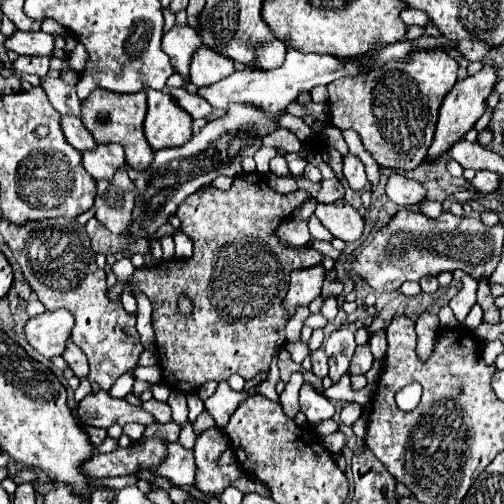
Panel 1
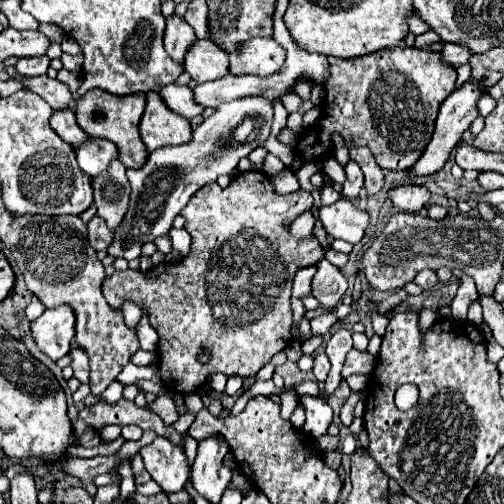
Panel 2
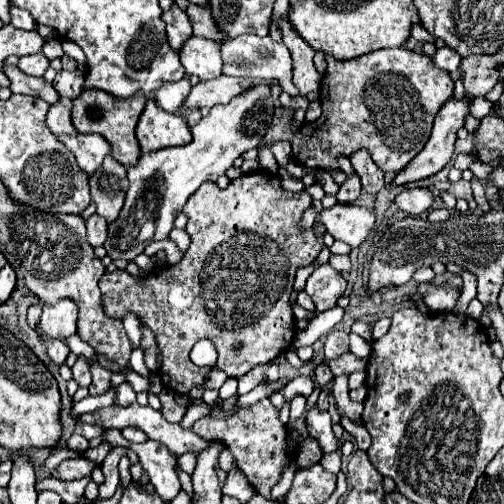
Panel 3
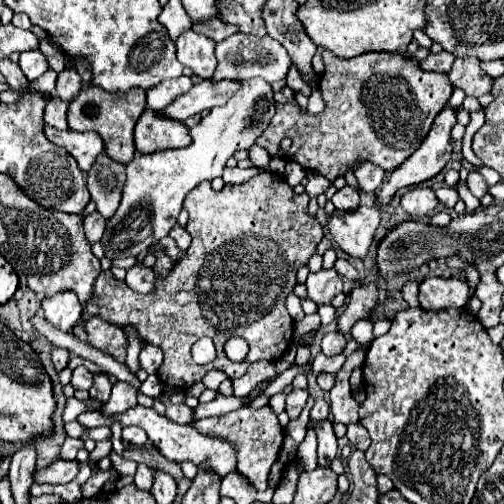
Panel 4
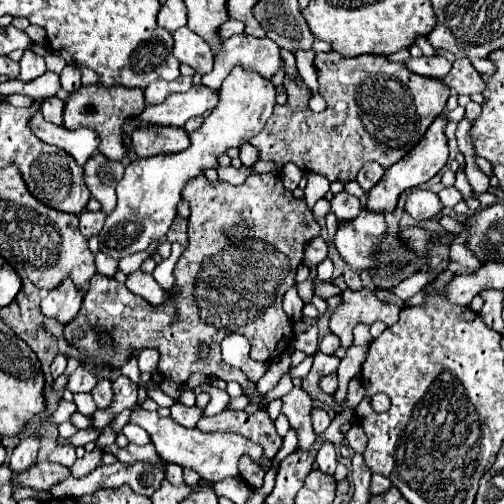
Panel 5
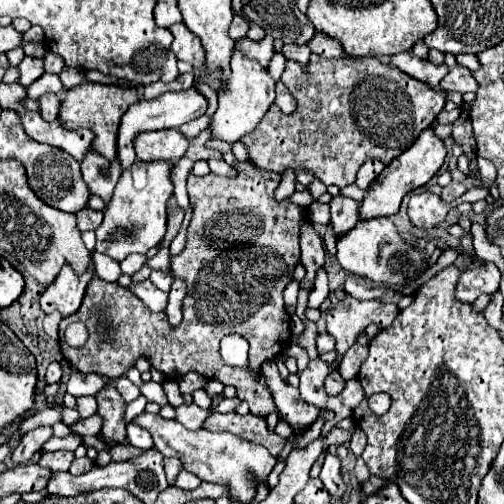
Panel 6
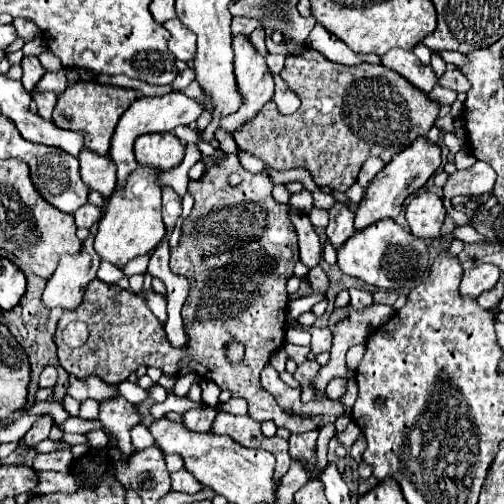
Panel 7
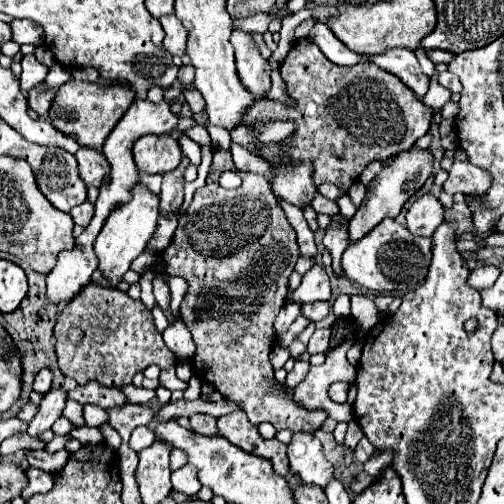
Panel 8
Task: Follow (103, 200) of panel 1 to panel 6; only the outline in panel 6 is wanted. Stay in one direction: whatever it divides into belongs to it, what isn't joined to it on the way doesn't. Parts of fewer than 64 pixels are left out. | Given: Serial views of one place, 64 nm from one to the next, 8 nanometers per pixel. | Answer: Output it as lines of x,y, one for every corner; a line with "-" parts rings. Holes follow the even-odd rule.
90,150
88,156
84,156
84,160
80,162
80,166
82,166
82,178
90,188
90,192
100,196
104,202
110,202
114,186
122,174
120,162
106,160
98,152

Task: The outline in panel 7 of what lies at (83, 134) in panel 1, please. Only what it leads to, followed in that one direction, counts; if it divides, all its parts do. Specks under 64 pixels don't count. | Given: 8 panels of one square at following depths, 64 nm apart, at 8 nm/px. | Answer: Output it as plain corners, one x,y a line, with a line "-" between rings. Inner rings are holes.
34,92
32,98
38,106
38,114
44,120
52,120
52,110
56,106
56,94
54,92

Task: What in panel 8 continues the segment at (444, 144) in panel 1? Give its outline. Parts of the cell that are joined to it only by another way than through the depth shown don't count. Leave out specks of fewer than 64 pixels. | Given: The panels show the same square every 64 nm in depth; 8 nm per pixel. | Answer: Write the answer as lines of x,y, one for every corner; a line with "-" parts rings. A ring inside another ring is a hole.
412,148
402,152
400,156
394,158
394,162
390,166
386,166
368,186
366,198
362,200
358,212
354,214
354,218
348,224
348,234
350,234
350,242
360,240
360,236
366,236
376,224
380,224
384,218
394,218
400,214
404,202
408,198
412,198
422,186
424,182
430,178
432,174
432,154
428,150
420,150
420,148

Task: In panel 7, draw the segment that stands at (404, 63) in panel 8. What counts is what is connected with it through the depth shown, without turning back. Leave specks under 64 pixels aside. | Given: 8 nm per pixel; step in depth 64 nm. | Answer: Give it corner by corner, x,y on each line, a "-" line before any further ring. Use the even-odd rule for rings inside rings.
392,48
384,56
380,56
380,64
404,76
412,86
416,86
424,94
428,94
438,82
434,70
430,66
422,66
412,50

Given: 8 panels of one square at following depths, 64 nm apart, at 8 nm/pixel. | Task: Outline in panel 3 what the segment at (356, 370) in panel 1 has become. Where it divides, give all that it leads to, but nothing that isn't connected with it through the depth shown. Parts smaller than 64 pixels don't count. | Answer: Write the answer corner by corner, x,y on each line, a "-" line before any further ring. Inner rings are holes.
346,352
344,356
336,358
336,360
326,360
322,358
322,364
328,364
328,368
332,370
334,376
342,374
342,372
354,372
354,370
366,370
366,360
356,358
354,354

